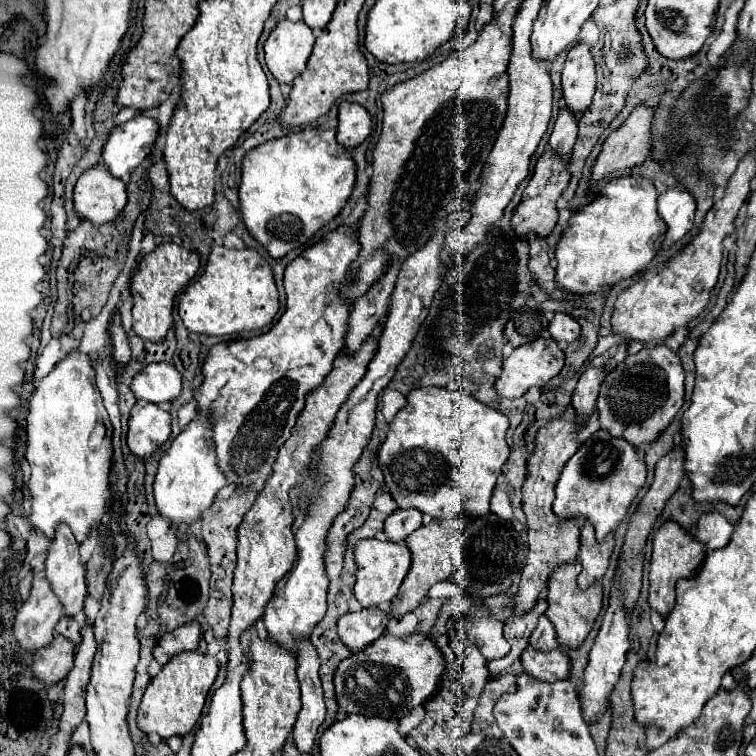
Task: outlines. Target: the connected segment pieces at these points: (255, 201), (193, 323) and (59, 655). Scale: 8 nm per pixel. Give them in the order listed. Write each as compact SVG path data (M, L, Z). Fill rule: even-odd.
M341 102L339 106L339 126L335 128L303 128L299 132L289 132L283 138L267 140L245 154L243 170L241 170L241 214L251 236L265 246L271 258L283 258L287 252L305 246L313 234L325 226L331 218L339 214L345 202L351 196L355 184L355 162L347 148L359 146L371 132L371 116L369 112L355 102Z
M215 246L205 272L185 288L179 300L179 314L191 332L227 336L241 330L259 330L273 322L279 312L279 292L269 262L253 248L231 250Z
M55 634L51 644L39 648L33 654L33 672L43 684L55 684L63 680L73 668L73 656L75 644L71 640L65 640L65 636Z

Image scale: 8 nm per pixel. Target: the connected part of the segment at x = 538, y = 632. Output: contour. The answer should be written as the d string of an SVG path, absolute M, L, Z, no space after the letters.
M545 614L539 616L539 624L537 624L537 628L533 630L533 634L531 634L531 638L529 638L529 644L531 644L535 650L543 650L543 652L549 652L549 650L559 648L557 640L555 640L555 628L549 624L549 620L547 620Z

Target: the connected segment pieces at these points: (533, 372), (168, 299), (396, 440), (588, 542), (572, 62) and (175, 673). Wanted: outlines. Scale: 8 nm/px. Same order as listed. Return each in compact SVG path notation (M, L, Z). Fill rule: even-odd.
M539 338L531 344L519 346L509 358L503 360L503 372L495 382L495 390L505 398L521 398L529 388L543 388L551 378L555 378L565 364L565 354L553 338Z
M173 242L157 246L153 252L149 252L139 272L133 276L131 282L131 294L133 294L133 330L139 338L149 342L163 342L167 330L173 326L173 302L177 292L183 290L183 286L189 284L189 280L199 270L199 256L195 250L187 250L183 246L177 246Z
M435 386L413 390L407 396L407 406L399 410L399 414L389 424L389 432L379 450L379 466L385 476L385 486L391 498L397 502L397 506L417 510L395 510L385 520L383 532L387 540L401 544L411 532L423 526L421 524L423 514L429 514L431 518L465 518L465 516L477 518L489 514L491 492L511 452L505 442L507 428L509 428L507 416L481 404L479 400L461 390L451 392L447 388Z
M583 524L581 530L581 548L579 548L579 562L583 572L579 574L579 588L589 588L591 584L599 582L609 568L609 558L613 554L613 536L607 536L603 544L595 540L595 532L591 524Z
M579 42L569 50L563 68L563 100L573 112L583 112L595 94L595 60L591 48Z
M181 652L173 656L163 670L149 682L137 710L137 728L143 734L157 734L161 740L171 736L185 736L197 724L207 692L215 682L219 664L213 656L199 652Z

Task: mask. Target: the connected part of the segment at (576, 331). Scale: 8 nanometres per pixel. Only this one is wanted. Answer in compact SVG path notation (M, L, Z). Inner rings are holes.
M555 314L555 318L549 324L549 332L557 342L569 344L569 342L579 338L581 326L579 326L579 322L575 318L571 318L567 314Z

